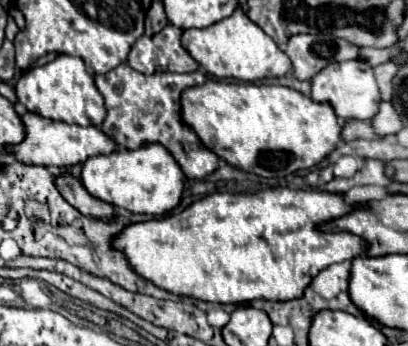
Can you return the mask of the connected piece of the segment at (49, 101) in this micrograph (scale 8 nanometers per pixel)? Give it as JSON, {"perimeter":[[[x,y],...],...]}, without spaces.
{"perimeter":[[[60,54],[44,66],[36,66],[20,76],[16,82],[18,102],[28,110],[50,120],[60,120],[78,126],[100,126],[106,118],[104,98],[98,92],[94,78],[86,72],[84,62],[76,56]]]}

